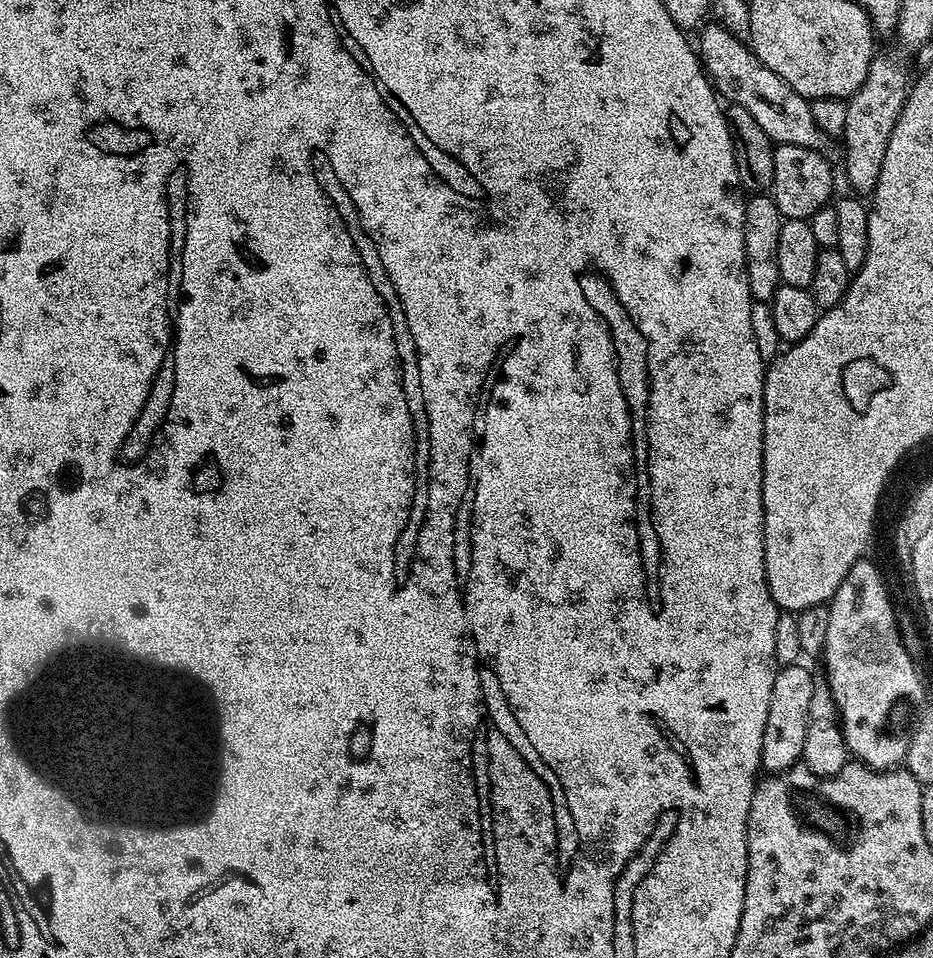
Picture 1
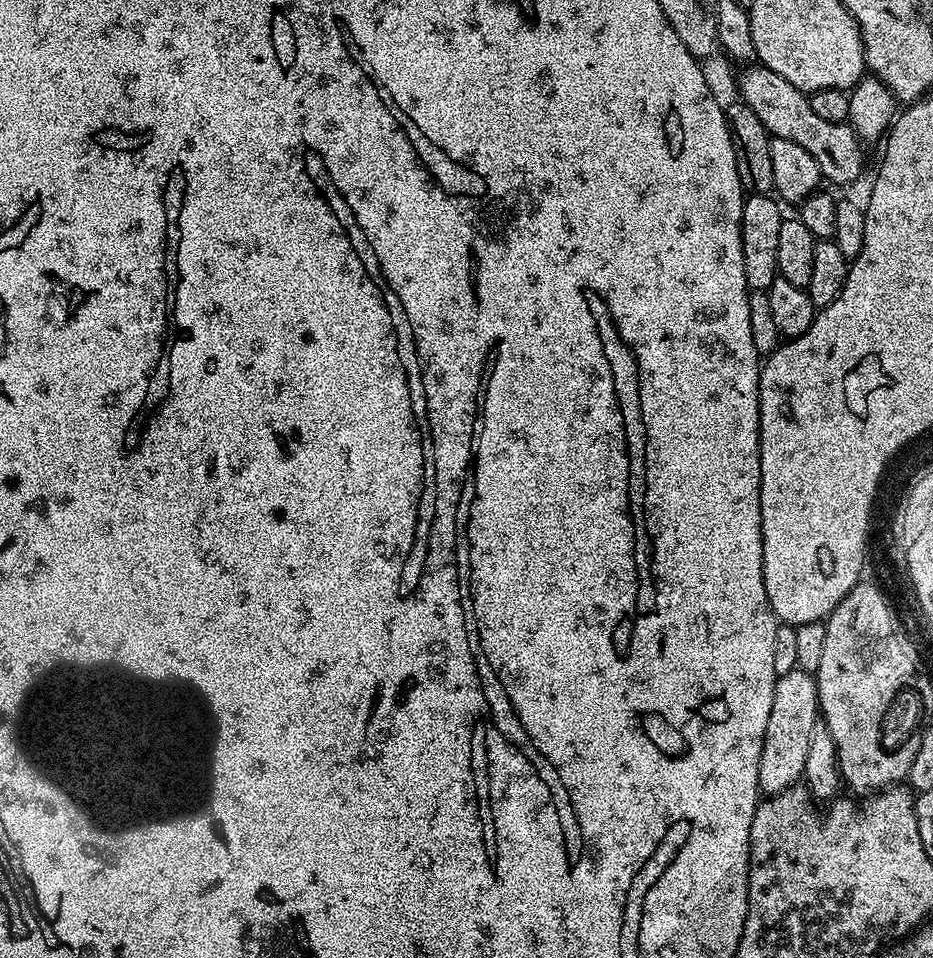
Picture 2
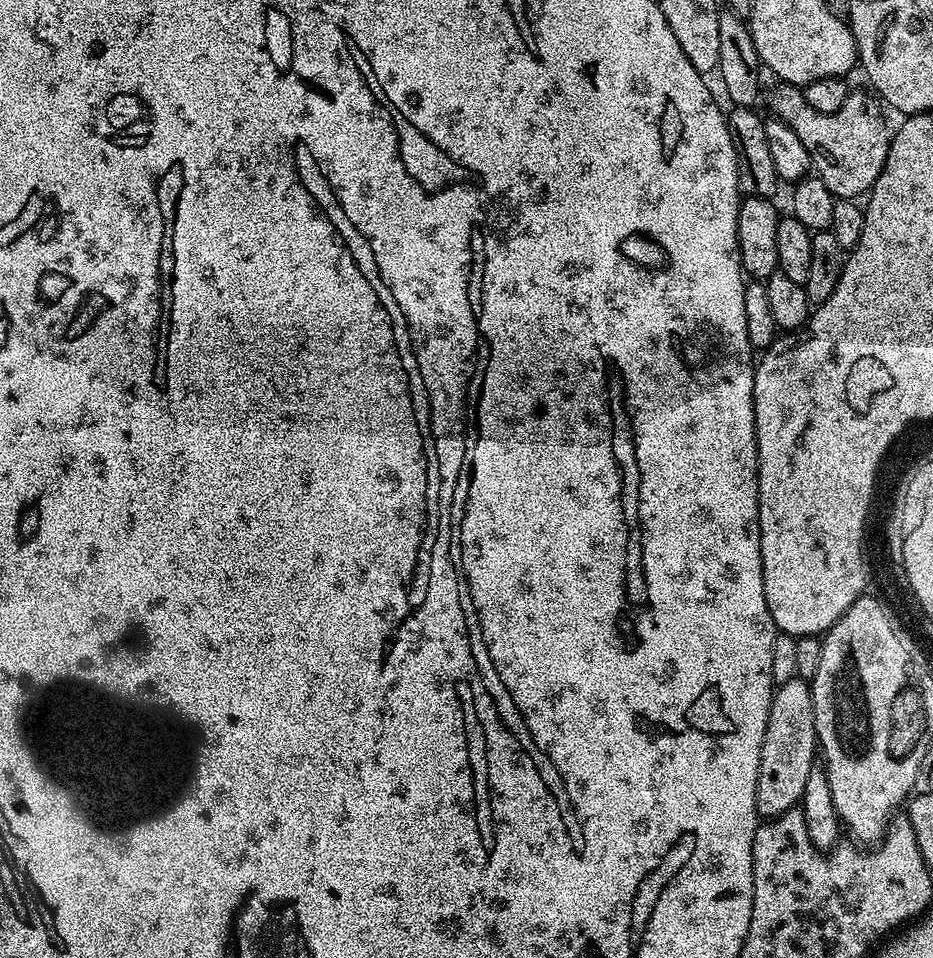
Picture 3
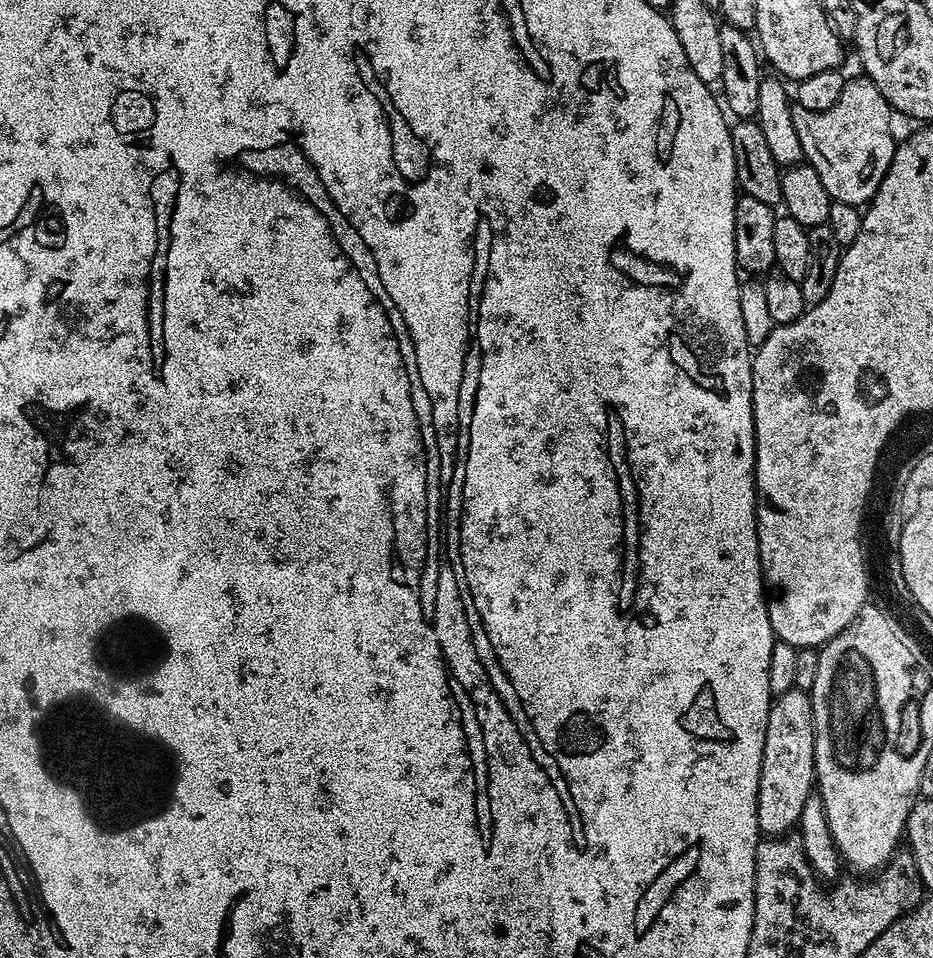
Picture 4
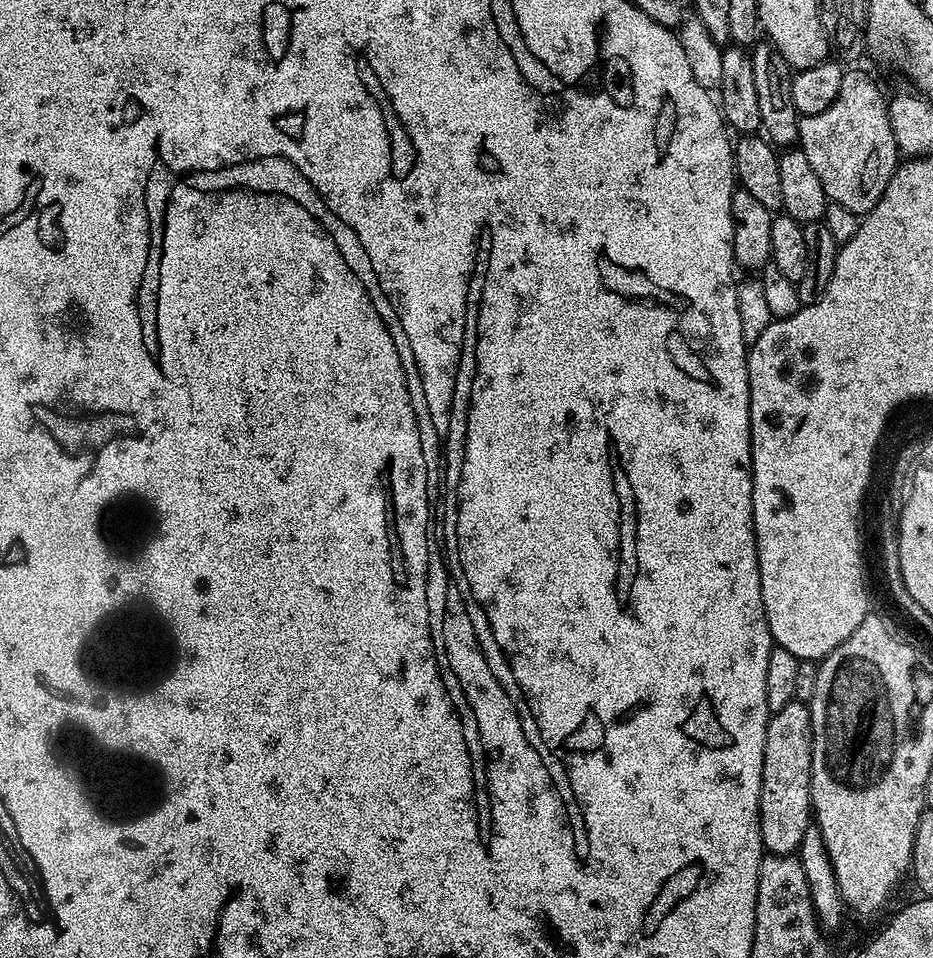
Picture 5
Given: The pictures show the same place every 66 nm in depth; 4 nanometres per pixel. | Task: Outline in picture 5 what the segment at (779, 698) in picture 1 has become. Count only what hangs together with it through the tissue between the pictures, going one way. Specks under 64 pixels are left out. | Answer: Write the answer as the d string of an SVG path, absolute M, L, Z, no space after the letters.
M791 700L782 710L771 713L766 726L766 746L762 766L762 790L760 791L760 833L764 839L765 853L774 856L790 856L799 849L802 834L813 819L810 778L812 777L812 710L807 703Z

